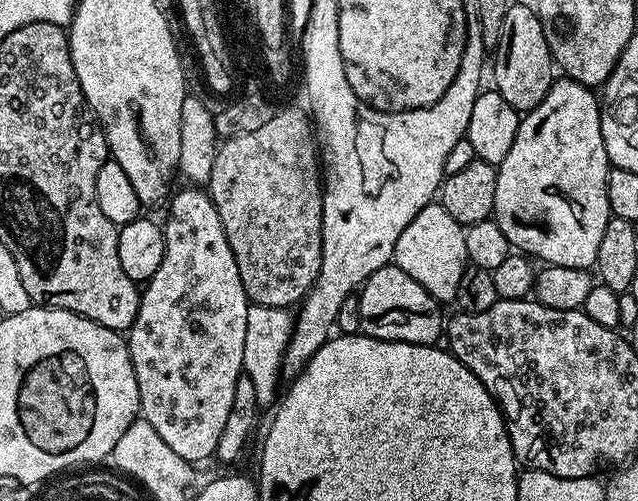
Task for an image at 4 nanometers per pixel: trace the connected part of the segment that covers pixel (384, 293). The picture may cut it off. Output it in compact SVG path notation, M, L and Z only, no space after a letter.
M390 264L379 268L379 272L371 272L369 279L359 288L356 300L361 318L360 333L368 338L431 346L438 341L437 337L442 337L442 307L427 292L427 288L423 288L419 280L411 280L403 268Z

